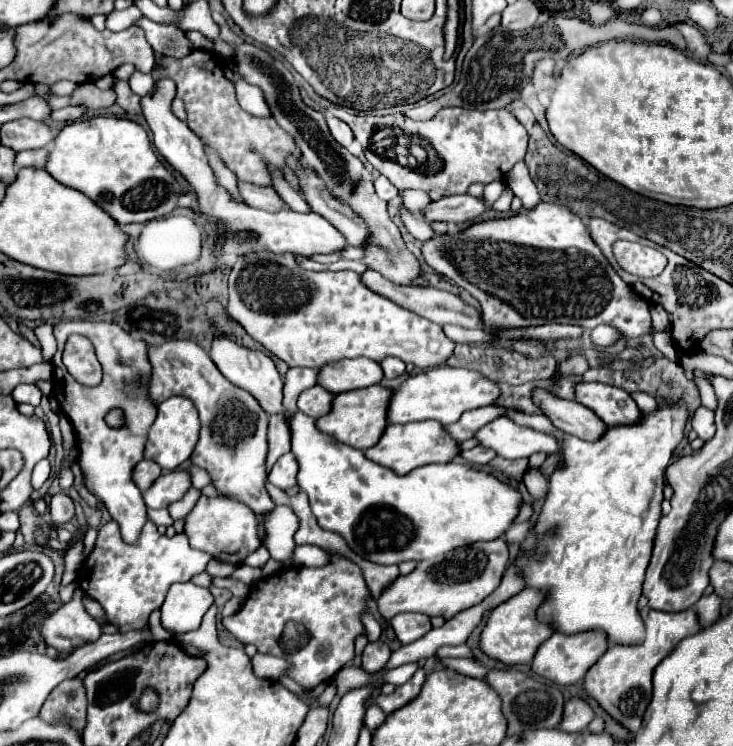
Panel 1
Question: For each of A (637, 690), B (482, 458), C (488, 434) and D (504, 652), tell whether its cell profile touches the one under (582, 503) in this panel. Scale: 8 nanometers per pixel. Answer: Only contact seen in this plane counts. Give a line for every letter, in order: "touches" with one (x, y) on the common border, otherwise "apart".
A: touches (633, 645)
B: apart
C: touches (535, 429)
D: touches (537, 606)

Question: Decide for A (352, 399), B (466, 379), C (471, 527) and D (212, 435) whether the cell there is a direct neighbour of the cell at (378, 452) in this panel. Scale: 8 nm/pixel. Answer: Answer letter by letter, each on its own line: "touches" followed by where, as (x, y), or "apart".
A: touches (378, 439)
B: touches (416, 420)
C: touches (404, 473)
D: apart

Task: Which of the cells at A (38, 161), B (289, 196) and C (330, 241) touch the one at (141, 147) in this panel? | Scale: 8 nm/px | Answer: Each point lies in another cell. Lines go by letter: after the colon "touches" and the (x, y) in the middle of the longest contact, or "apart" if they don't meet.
A: touches (46, 158)
B: apart
C: touches (158, 154)

